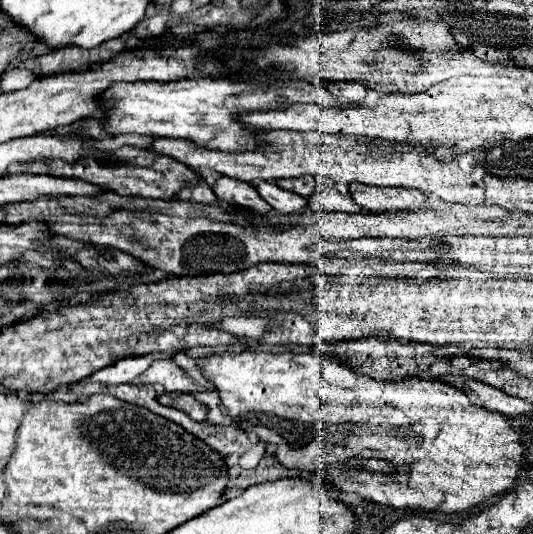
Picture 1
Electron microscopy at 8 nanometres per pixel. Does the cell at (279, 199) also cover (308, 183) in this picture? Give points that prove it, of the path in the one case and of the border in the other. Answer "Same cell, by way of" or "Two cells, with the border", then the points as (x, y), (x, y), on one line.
Two cells, with the border (274, 181), (274, 183), (279, 188), (282, 188), (283, 190), (289, 192), (294, 192), (295, 194), (303, 196), (303, 198), (307, 199)

